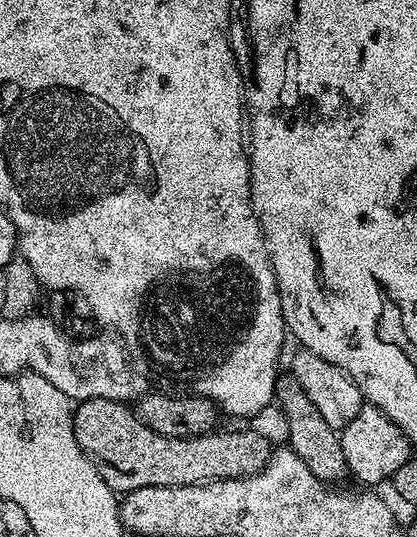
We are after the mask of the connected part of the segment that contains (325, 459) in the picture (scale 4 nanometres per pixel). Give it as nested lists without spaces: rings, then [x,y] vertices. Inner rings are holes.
[[[283,373],[276,378],[274,402],[277,407],[279,403],[283,410],[283,419],[287,422],[286,442],[297,453],[297,457],[301,457],[305,465],[309,465],[309,473],[328,485],[338,484],[338,479],[346,480],[349,472],[336,428],[325,425],[321,413],[317,413],[317,405],[313,405],[313,401],[305,397],[305,391],[301,389],[301,385],[297,385],[291,374]]]

